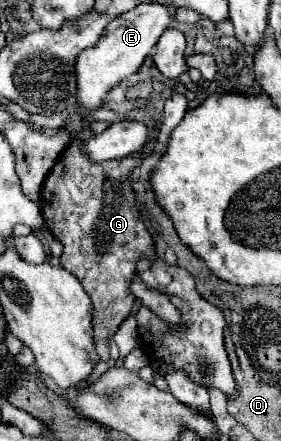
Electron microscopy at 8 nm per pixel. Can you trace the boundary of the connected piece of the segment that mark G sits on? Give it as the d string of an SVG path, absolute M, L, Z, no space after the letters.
M76 137L64 151L64 155L58 159L58 163L52 167L50 175L46 177L44 189L42 189L42 217L48 225L48 229L54 233L54 237L64 245L62 253L62 267L72 273L92 299L92 327L94 327L94 347L102 361L110 359L108 353L108 337L110 333L124 321L124 317L130 313L134 297L128 291L128 281L136 275L136 259L154 257L154 241L142 221L140 209L136 207L136 195L132 191L132 185L128 181L128 173L132 169L132 157L116 159L116 161L104 161L96 163L88 159L88 155L82 149L82 139Z

